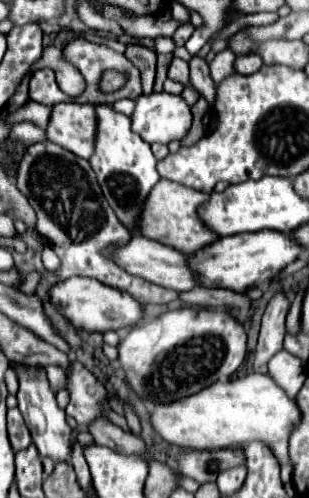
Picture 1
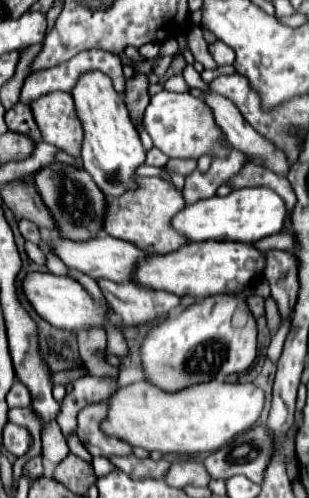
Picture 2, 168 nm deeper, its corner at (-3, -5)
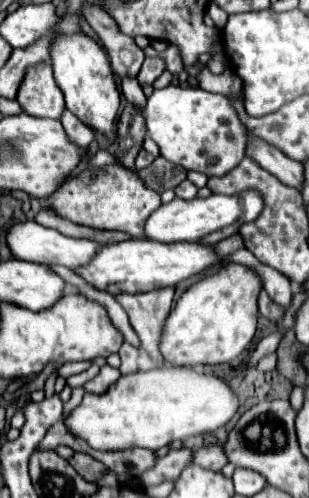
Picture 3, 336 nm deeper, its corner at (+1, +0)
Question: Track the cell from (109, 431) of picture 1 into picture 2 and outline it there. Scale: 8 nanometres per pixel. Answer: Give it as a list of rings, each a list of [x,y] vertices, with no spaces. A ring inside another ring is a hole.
[[[134,455],[128,457],[112,457],[110,459],[120,471],[128,473],[128,477],[132,479],[164,479],[168,469],[170,469],[170,461],[152,461],[152,459],[138,459]]]

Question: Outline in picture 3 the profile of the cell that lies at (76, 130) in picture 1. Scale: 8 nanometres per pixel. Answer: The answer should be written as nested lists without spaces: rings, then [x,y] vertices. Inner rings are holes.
[[[48,64],[28,70],[18,90],[18,102],[22,110],[36,118],[60,120],[64,112],[64,94],[58,88],[52,68]]]

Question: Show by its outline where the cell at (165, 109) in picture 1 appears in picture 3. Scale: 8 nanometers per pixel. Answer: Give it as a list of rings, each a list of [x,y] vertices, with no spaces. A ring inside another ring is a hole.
[[[170,84],[148,96],[144,118],[148,136],[158,144],[160,156],[176,166],[198,170],[206,176],[222,176],[244,158],[246,128],[222,94]]]

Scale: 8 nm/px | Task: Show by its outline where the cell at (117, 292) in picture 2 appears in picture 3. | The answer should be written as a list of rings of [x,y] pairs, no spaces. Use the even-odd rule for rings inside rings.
[[[160,288],[144,294],[116,294],[114,298],[126,310],[130,324],[140,338],[142,348],[154,360],[162,362],[158,344],[160,344],[160,332],[162,332],[164,320],[172,308],[174,288]]]

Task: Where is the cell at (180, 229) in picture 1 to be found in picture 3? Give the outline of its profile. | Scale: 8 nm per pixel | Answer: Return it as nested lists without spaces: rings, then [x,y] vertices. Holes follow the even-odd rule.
[[[114,164],[100,170],[82,170],[76,178],[48,196],[44,204],[52,206],[60,216],[82,226],[98,230],[120,230],[128,232],[132,238],[148,238],[144,234],[144,222],[152,214],[152,210],[162,204],[162,200],[156,190],[144,186],[136,170]]]

